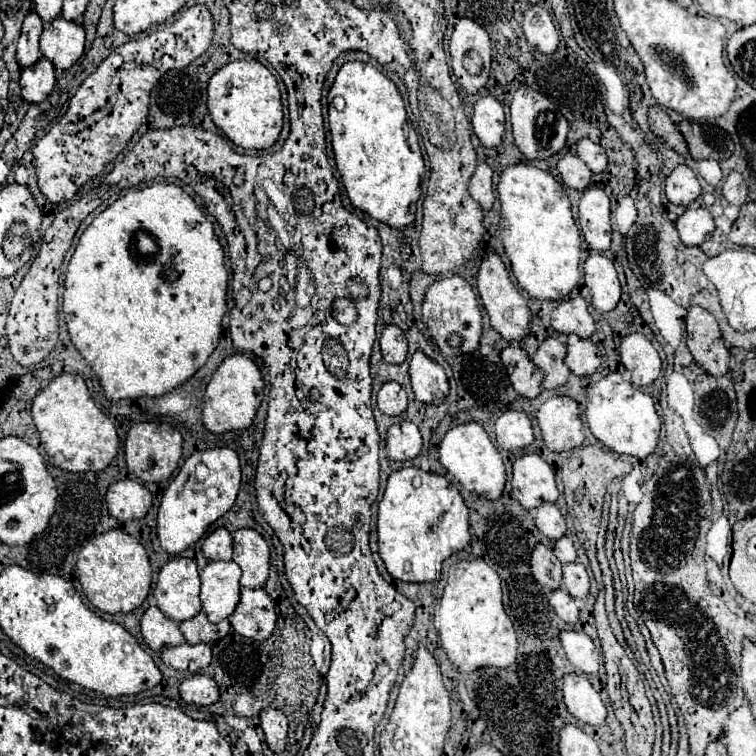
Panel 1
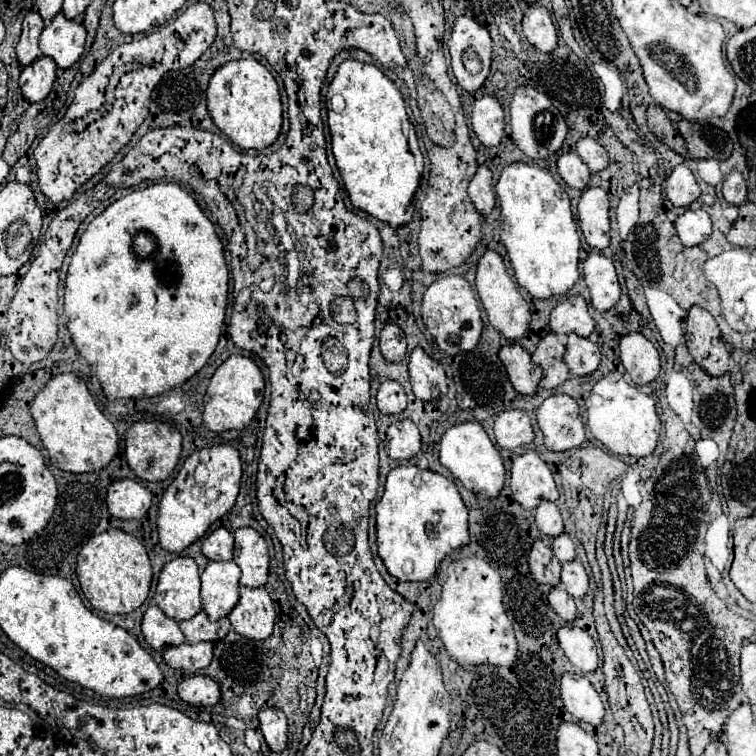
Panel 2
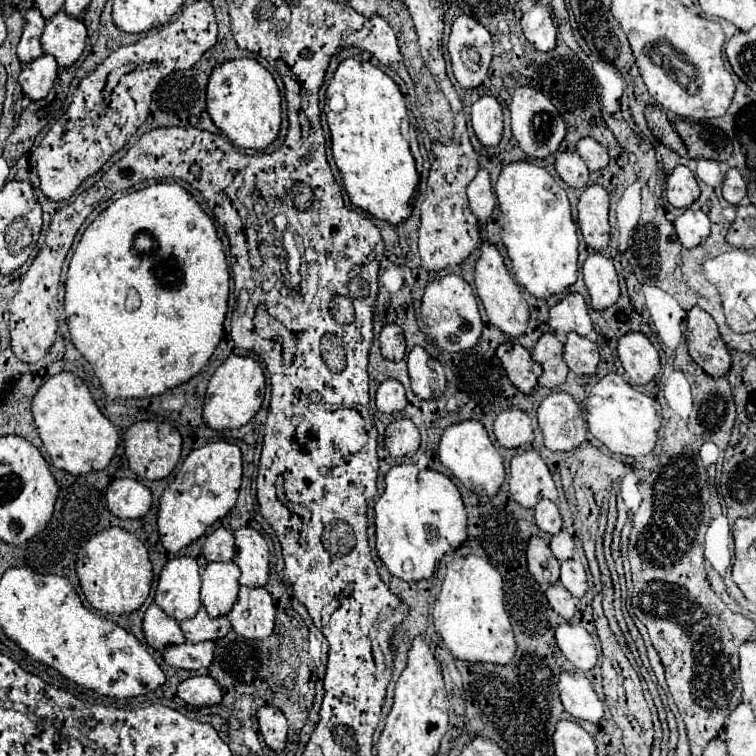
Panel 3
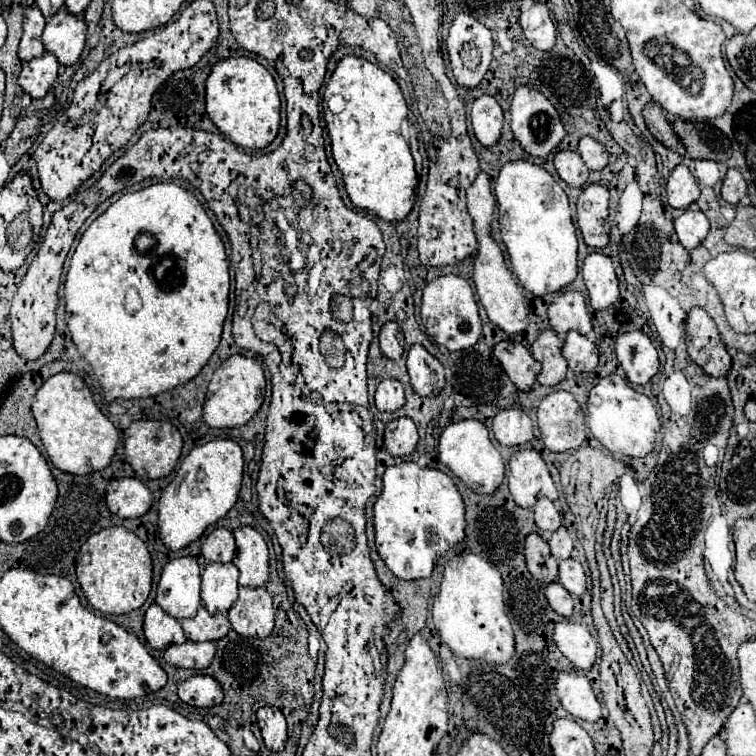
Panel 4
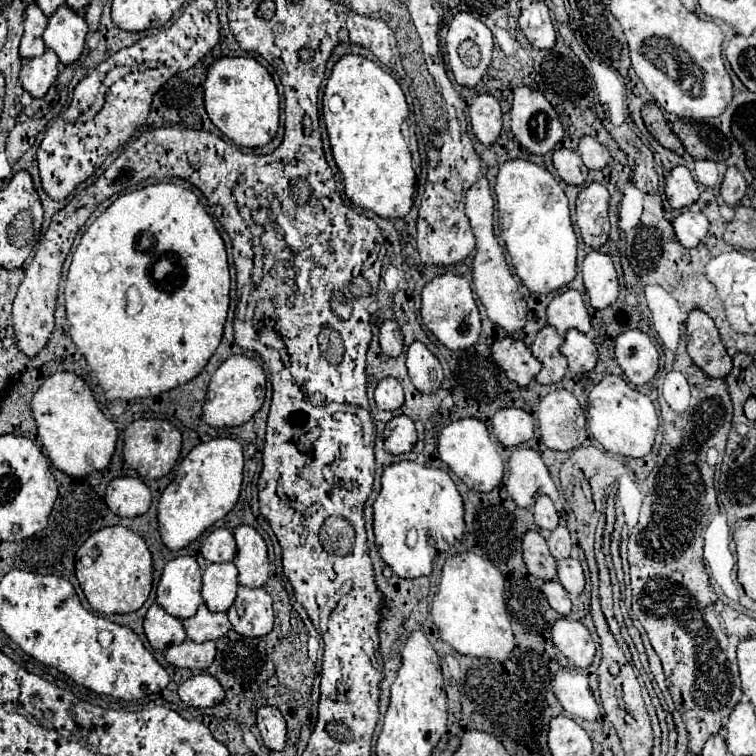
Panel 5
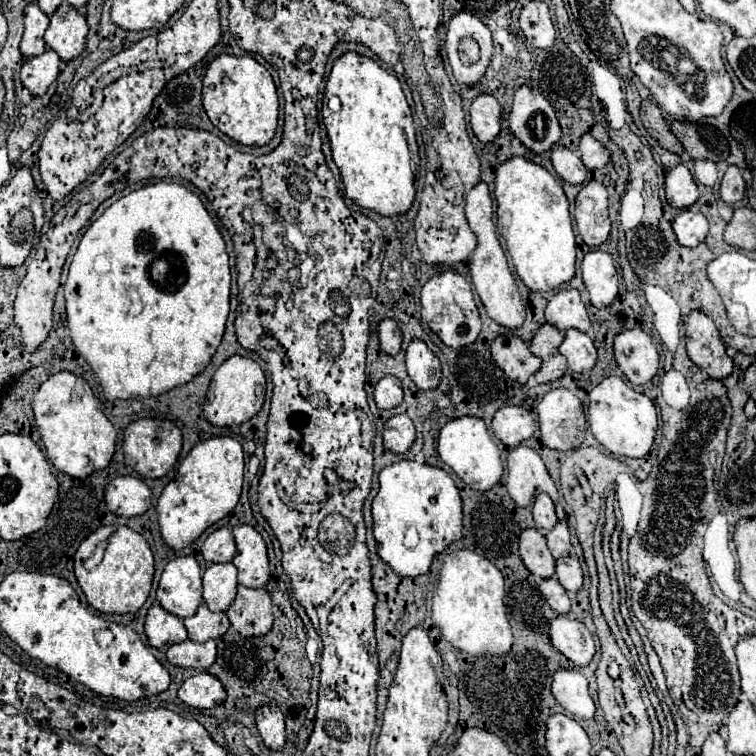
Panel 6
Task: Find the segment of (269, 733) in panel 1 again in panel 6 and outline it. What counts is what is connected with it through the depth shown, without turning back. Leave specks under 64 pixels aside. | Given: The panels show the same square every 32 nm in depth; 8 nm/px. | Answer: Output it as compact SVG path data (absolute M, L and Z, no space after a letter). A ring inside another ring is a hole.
M262 706L256 710L256 726L262 736L262 742L270 750L282 750L286 740L284 718L278 706Z

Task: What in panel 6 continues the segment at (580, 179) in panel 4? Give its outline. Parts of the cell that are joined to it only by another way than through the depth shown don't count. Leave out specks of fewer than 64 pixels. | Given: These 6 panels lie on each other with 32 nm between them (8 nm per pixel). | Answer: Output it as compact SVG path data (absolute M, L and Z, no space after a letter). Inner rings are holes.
M554 148L552 150L552 166L558 176L568 184L582 184L586 180L586 166L582 164L580 156L568 148Z

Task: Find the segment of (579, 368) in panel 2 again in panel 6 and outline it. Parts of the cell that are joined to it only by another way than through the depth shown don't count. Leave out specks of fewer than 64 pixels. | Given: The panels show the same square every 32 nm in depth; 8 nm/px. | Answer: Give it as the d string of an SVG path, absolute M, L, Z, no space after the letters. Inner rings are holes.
M576 328L564 332L560 354L568 360L568 368L574 372L586 372L596 362L596 348L592 338L586 332L580 332Z

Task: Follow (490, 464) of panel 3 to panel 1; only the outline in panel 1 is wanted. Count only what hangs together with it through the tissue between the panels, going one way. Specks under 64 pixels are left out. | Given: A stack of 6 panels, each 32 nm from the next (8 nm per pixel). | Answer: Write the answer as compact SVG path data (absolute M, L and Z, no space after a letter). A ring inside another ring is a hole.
M478 422L460 424L456 428L450 428L446 436L440 442L440 464L472 494L486 496L490 500L498 500L502 496L504 484L506 484L506 472L504 462L496 446L492 444L490 436Z

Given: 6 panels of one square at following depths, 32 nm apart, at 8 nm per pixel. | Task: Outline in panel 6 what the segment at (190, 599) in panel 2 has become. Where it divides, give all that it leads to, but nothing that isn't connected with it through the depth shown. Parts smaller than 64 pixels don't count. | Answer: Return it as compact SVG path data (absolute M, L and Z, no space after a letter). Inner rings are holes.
M180 556L166 564L156 596L164 610L178 618L192 616L202 602L202 572L194 556Z

